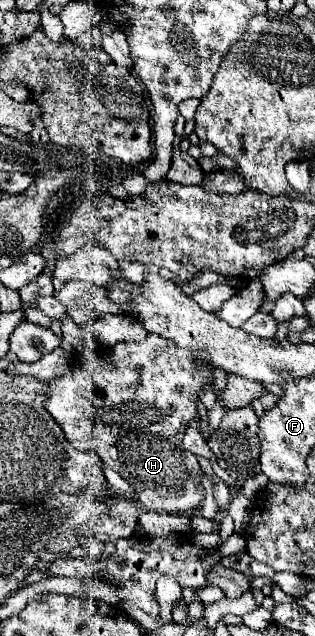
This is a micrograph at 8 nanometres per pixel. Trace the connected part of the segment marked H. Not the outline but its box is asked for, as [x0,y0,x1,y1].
[44,334,212,514]

